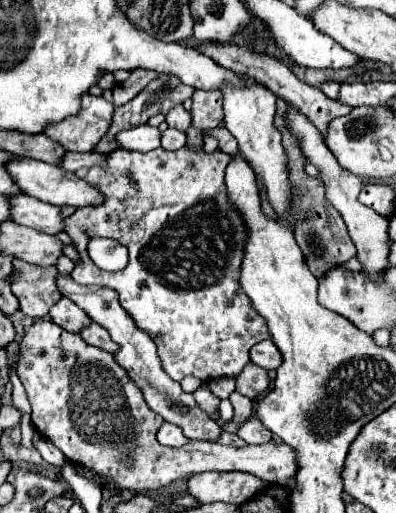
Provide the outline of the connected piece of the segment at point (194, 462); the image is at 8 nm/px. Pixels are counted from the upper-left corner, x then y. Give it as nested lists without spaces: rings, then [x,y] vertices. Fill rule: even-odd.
[[[35,320],[19,348],[17,360],[17,376],[27,390],[27,398],[31,402],[31,420],[37,432],[47,436],[65,456],[67,460],[87,466],[101,476],[111,478],[111,486],[135,492],[149,492],[169,486],[179,478],[189,478],[191,474],[215,470],[215,472],[249,472],[267,484],[283,486],[289,478],[295,476],[295,452],[287,448],[287,444],[275,444],[273,440],[259,446],[223,446],[219,442],[187,442],[181,450],[171,450],[157,442],[157,430],[163,418],[147,406],[139,386],[127,378],[127,370],[115,362],[111,354],[99,350],[95,346],[87,346],[79,334],[71,334],[63,328],[57,328],[51,320]]]

